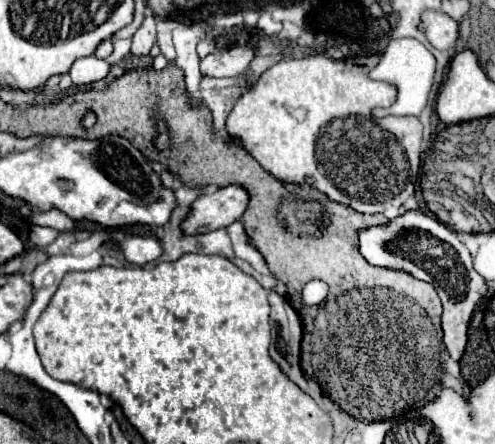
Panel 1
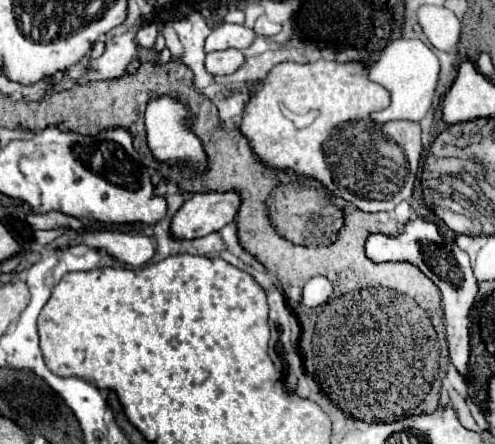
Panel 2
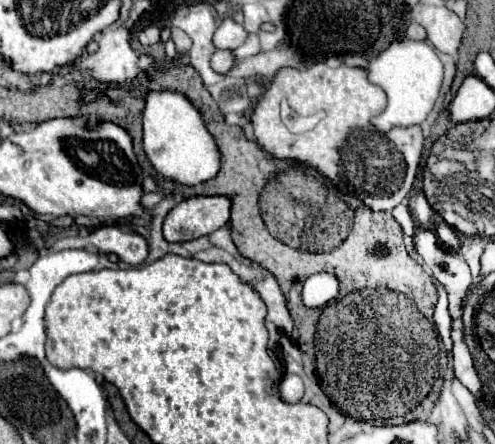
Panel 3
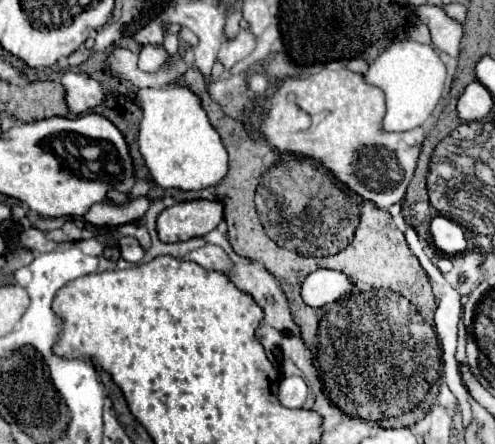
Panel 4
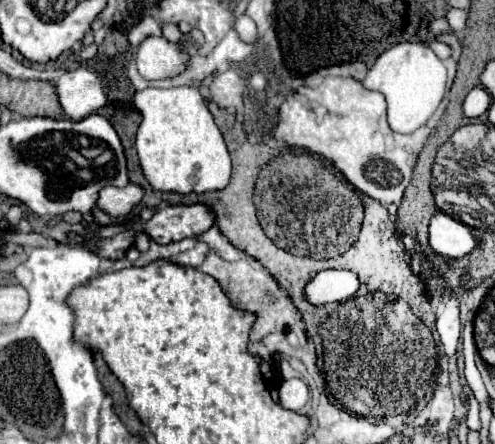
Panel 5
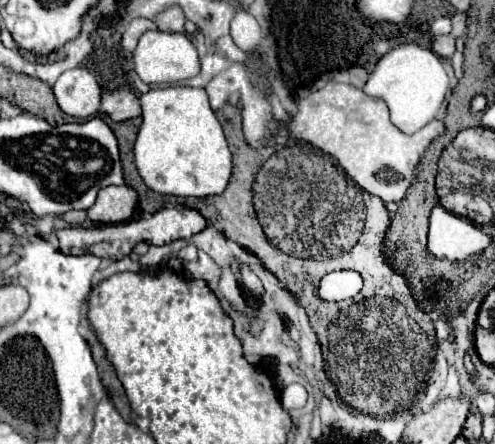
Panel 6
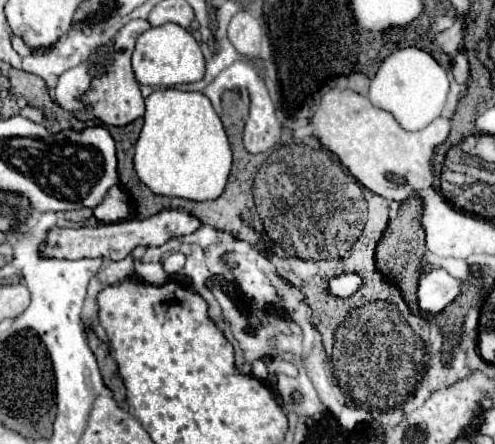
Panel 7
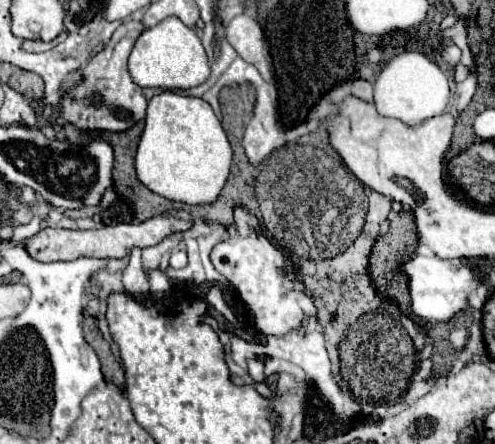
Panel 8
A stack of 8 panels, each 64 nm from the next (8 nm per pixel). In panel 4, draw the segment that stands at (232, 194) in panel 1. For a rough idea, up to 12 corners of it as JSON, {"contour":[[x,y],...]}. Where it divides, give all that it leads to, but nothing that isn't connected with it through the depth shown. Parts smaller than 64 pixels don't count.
{"contour":[[210,200],[178,202],[156,218],[162,242],[204,236],[224,218]]}

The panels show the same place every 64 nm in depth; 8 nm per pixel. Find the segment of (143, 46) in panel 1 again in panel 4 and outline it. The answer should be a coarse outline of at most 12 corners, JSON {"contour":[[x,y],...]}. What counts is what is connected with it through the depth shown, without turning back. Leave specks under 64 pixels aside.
{"contour":[[148,22],[134,34],[138,44],[162,42],[164,28]]}

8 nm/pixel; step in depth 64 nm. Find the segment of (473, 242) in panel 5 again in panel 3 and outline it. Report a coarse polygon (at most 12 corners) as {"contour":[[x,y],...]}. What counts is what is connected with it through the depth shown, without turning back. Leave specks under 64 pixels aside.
{"contour":[[438,222],[434,232],[444,248],[460,248],[460,236],[450,224]]}

